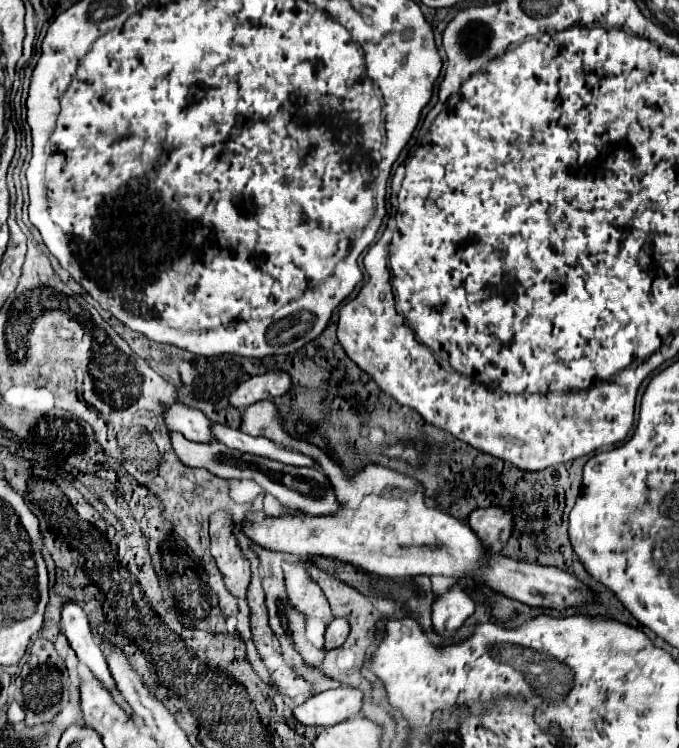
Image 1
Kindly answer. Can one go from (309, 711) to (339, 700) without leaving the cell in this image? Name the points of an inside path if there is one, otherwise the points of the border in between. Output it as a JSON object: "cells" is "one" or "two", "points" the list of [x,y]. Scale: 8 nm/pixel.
{"cells":"one","points":[[322,702]]}

